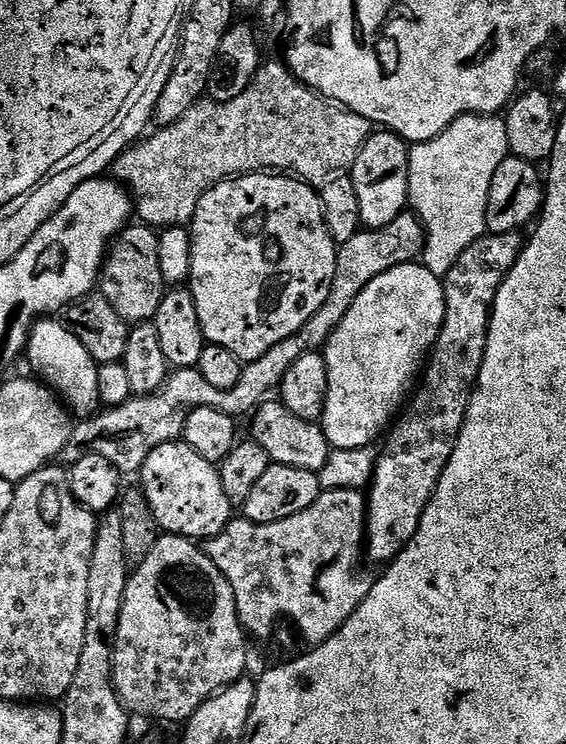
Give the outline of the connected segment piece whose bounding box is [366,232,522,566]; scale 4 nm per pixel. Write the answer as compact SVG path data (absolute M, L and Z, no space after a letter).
M511 232L505 236L491 234L481 236L462 253L458 262L454 262L454 266L448 271L448 275L443 277L444 325L440 327L440 333L422 376L424 388L415 389L416 397L414 392L411 397L412 405L410 405L411 400L407 405L408 413L406 408L403 415L395 421L391 431L387 433L388 445L382 450L379 449L370 483L372 493L369 491L366 496L366 552L368 548L369 558L374 563L380 564L379 566L395 560L414 538L422 514L430 498L436 493L436 487L442 478L442 470L446 470L446 462L450 462L450 454L454 454L458 434L464 425L464 415L468 413L468 403L472 401L472 393L480 378L484 351L488 345L488 323L492 321L492 303L495 302L498 290L507 278L508 272L520 257L522 251L520 238L522 238L520 232Z

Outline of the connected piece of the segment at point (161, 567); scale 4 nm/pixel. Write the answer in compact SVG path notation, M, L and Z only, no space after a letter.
M161 535L160 539L154 542L154 550L146 554L141 564L135 565L134 571L128 577L128 585L122 598L122 608L118 618L118 630L112 645L112 686L116 689L120 703L128 709L129 713L136 715L137 712L148 720L169 720L172 724L178 723L177 725L187 722L194 714L194 710L198 710L198 706L202 706L202 702L209 700L215 692L221 692L226 686L241 679L248 668L248 644L244 641L246 633L240 622L240 615L236 612L234 590L222 574L222 570L214 566L214 562L203 552L203 549L197 545L195 548L192 544L195 543L187 536Z

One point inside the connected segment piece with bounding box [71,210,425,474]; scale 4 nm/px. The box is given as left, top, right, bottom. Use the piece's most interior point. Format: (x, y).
(124, 435)

